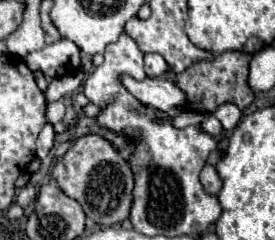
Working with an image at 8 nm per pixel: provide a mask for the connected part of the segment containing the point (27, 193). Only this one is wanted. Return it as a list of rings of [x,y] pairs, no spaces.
[[[24,186],[22,190],[18,190],[18,196],[16,196],[16,204],[18,204],[18,206],[26,208],[26,206],[30,206],[34,200],[36,200],[36,192],[34,192],[32,186]]]

